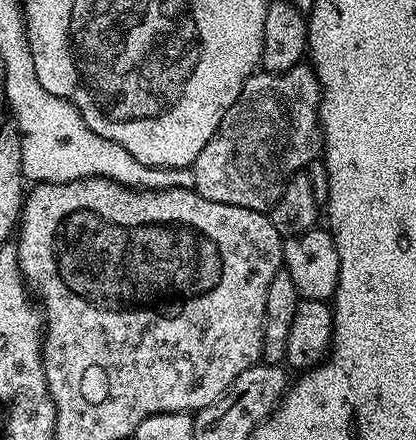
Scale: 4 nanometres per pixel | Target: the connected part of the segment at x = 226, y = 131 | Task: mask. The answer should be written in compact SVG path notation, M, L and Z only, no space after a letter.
M301 64L282 73L254 73L246 80L236 103L225 111L216 134L191 165L193 189L208 201L244 206L257 212L270 211L287 181L295 173L307 169L323 149L321 124L318 122L320 100L321 84L309 65Z

